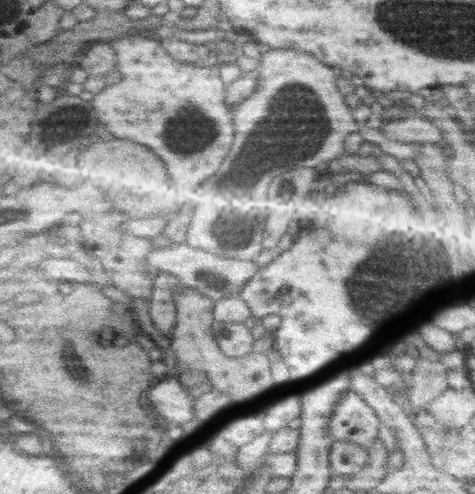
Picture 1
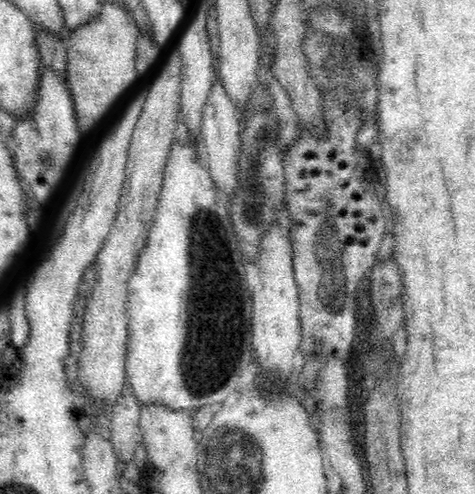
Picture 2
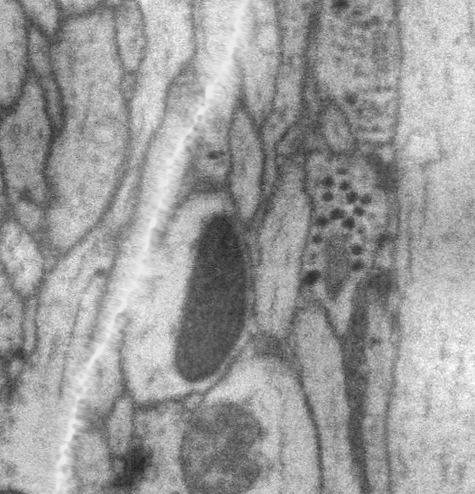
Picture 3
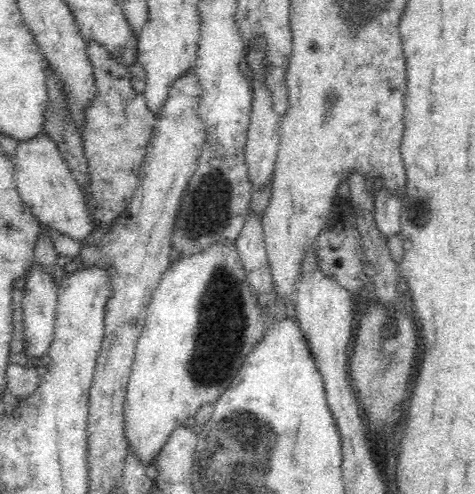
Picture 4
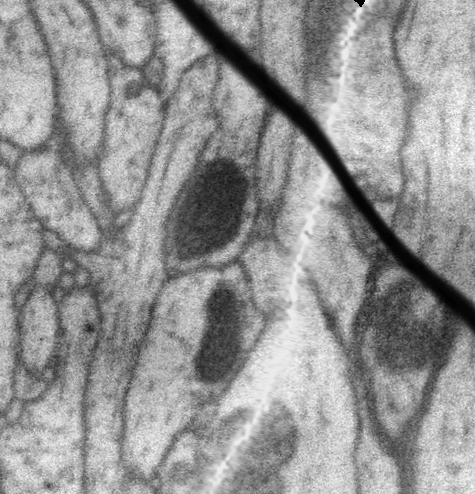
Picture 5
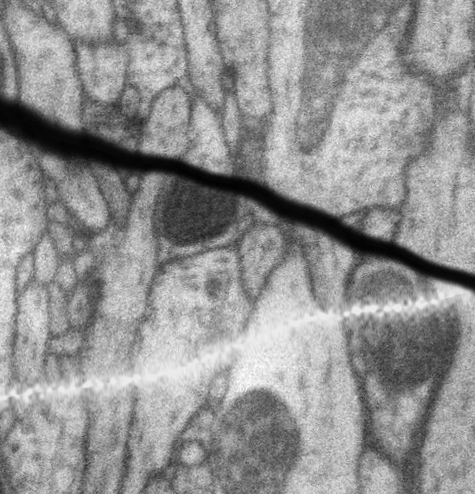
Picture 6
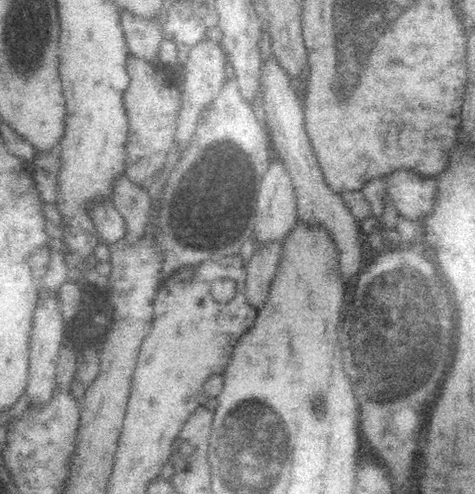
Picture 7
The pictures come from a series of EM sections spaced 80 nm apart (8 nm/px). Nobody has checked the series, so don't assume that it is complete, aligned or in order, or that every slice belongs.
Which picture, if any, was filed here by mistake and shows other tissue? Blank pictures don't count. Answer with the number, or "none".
1

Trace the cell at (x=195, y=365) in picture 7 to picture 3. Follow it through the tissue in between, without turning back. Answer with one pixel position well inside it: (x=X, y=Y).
(x=193, y=310)

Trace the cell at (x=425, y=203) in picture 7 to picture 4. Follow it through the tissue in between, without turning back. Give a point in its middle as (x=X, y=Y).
(x=388, y=207)

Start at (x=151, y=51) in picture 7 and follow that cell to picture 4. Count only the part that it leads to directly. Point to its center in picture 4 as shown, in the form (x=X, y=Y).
(x=104, y=22)

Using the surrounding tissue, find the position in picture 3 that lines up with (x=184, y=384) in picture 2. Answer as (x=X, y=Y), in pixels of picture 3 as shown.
(x=179, y=369)

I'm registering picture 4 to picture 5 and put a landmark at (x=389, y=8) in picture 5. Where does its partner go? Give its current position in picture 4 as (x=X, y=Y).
(x=401, y=3)

